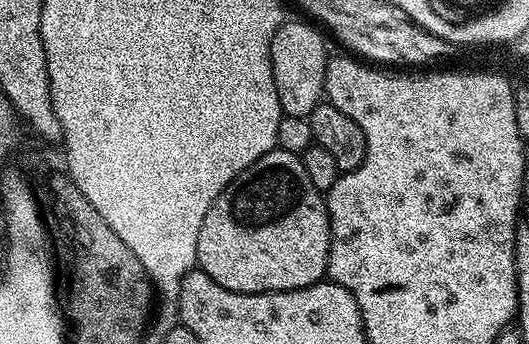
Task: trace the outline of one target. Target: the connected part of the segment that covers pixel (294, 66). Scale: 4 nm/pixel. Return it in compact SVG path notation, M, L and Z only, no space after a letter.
M288 19L277 30L271 43L273 82L277 86L279 105L288 116L310 117L324 95L323 83L329 51L327 52L327 44L323 41L323 32L314 23L307 23L309 24Z

